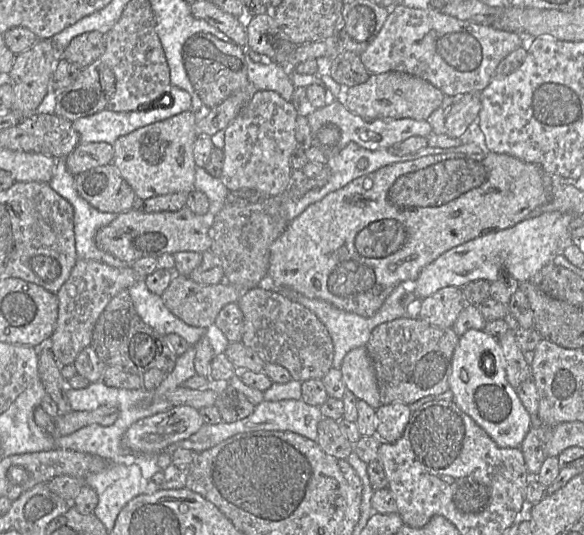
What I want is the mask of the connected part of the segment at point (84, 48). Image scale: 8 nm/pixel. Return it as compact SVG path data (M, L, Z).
M98 31L78 35L64 49L61 59L85 68L98 61L105 52L106 42L104 33Z

